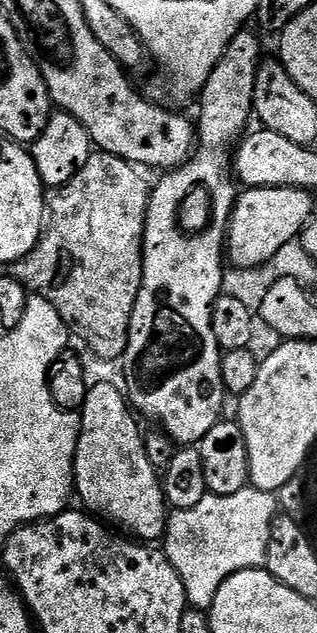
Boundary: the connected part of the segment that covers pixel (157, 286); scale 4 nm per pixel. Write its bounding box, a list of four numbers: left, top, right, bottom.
[124,30,263,446]

